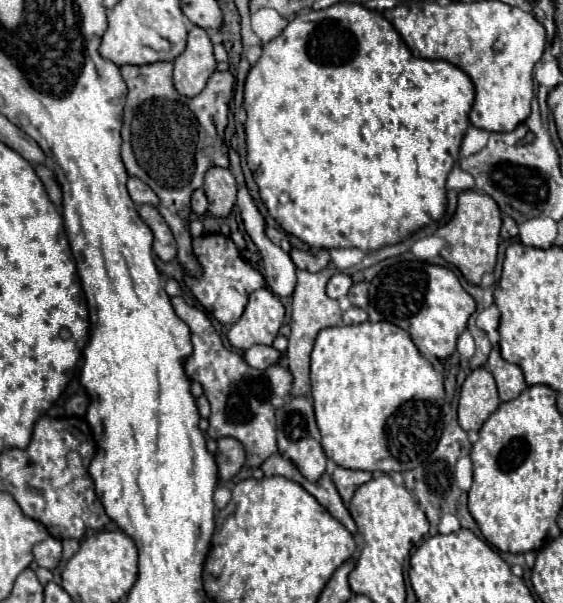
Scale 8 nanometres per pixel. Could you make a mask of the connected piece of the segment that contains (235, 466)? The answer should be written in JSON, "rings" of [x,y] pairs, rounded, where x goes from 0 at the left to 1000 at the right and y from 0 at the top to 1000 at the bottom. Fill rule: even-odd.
{"rings":[[[410,725],[389,728],[389,748],[382,751],[382,765],[389,774],[389,794],[403,801],[428,781],[435,768],[432,741],[425,738],[421,728],[410,728]]]}

